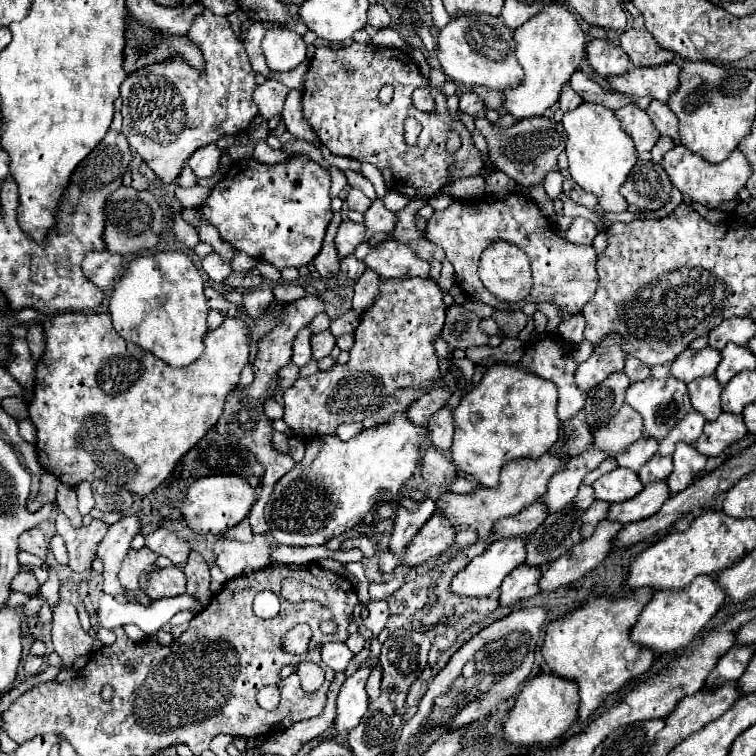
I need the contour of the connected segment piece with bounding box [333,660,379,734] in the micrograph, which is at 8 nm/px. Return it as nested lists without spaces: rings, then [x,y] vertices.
[[[379,660],[367,662],[361,666],[351,678],[347,678],[339,690],[337,698],[337,718],[335,718],[335,730],[341,734],[349,734],[367,712],[367,694],[365,694],[365,680],[373,666],[377,666]]]

